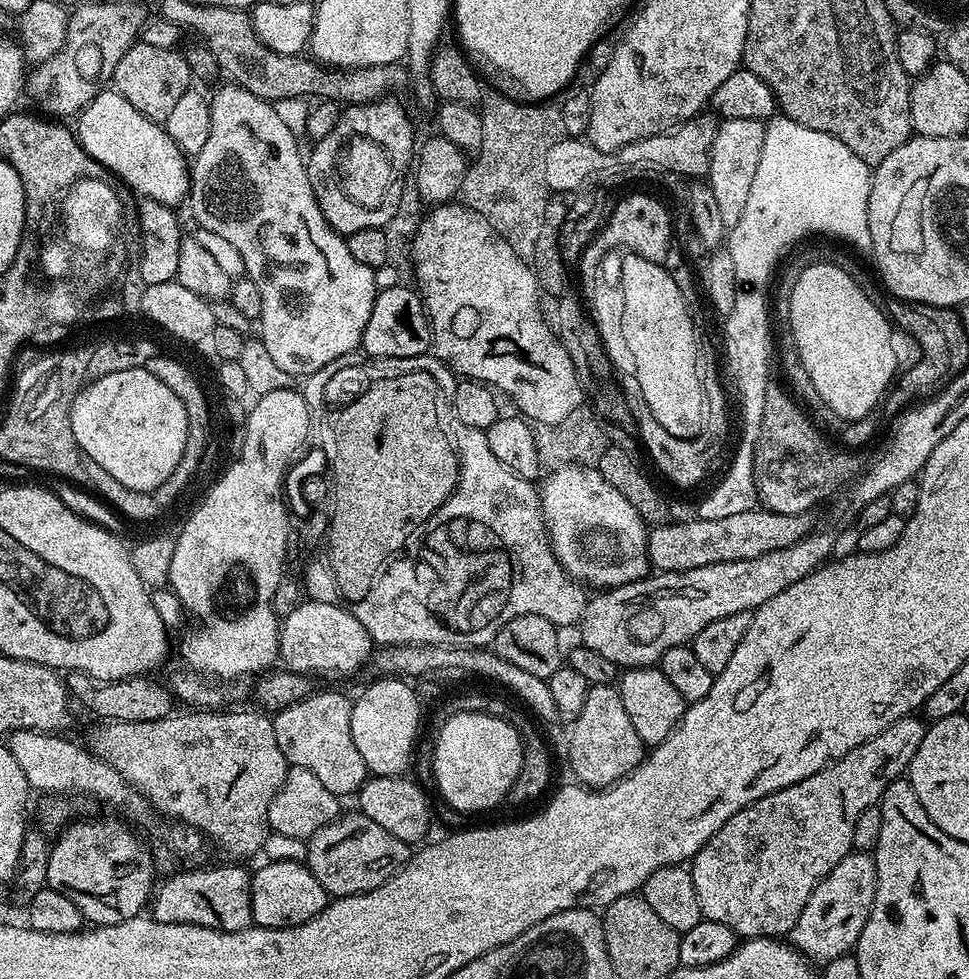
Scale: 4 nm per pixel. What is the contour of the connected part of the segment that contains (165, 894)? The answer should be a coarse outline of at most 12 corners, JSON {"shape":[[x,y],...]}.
{"shape":[[249,869],[182,872],[155,889],[152,919],[253,927]]}

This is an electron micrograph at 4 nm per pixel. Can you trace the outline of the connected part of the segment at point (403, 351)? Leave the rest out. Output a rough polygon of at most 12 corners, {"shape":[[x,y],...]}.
{"shape":[[381,288],[363,355],[414,358],[432,347],[419,291]]}

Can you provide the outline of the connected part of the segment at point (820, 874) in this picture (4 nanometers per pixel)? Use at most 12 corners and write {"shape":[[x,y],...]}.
{"shape":[[925,721],[738,810],[690,861],[701,917],[787,937],[907,773]]}

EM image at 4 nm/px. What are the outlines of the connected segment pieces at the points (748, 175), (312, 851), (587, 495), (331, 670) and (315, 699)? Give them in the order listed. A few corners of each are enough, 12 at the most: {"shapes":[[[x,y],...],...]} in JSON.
{"shapes":[[[719,121],[706,183],[731,230],[746,210],[765,125]],[[345,811],[309,836],[329,897],[369,892],[409,845]],[[599,467],[539,485],[562,570],[596,590],[649,575],[644,520]],[[305,599],[280,625],[299,676],[348,676],[374,642],[345,608]],[[313,691],[272,716],[293,768],[341,798],[370,775],[351,695]]]}

